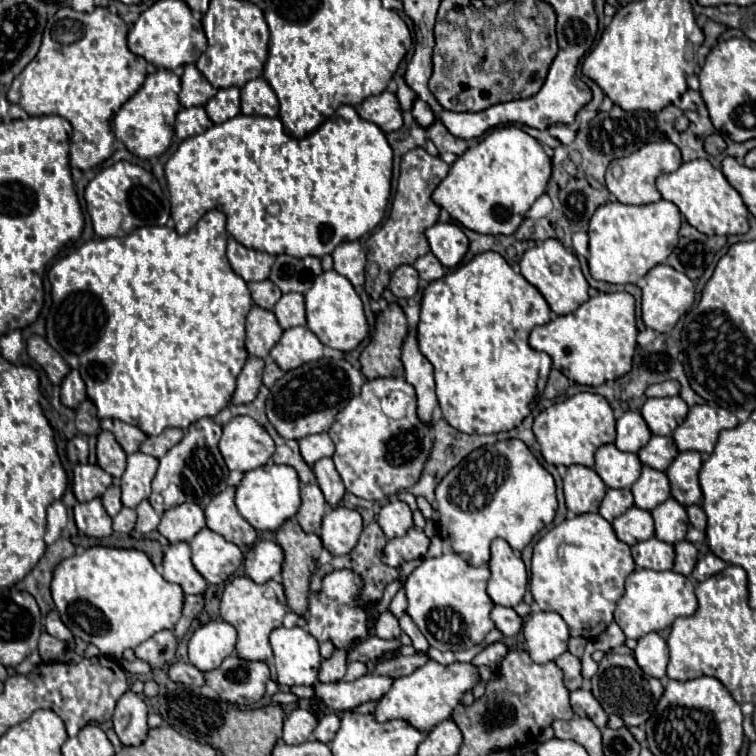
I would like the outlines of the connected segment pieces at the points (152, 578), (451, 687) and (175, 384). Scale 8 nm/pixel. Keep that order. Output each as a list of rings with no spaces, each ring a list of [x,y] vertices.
[[[76,546],[74,556],[62,560],[54,570],[50,590],[52,590],[52,600],[56,604],[56,610],[62,622],[66,624],[66,628],[70,628],[70,632],[76,638],[98,646],[98,650],[112,660],[120,660],[126,648],[136,648],[156,632],[166,628],[172,630],[180,618],[182,604],[184,604],[182,588],[178,584],[166,582],[156,572],[156,568],[152,566],[150,558],[144,552],[106,546],[90,548]]]
[[[428,660],[422,668],[414,670],[410,676],[396,678],[390,692],[386,692],[378,700],[372,716],[378,722],[402,718],[402,720],[410,722],[414,728],[418,728],[420,732],[430,732],[438,722],[450,718],[452,710],[462,700],[462,694],[466,690],[474,688],[474,684],[478,680],[480,680],[480,676],[476,672],[476,666],[472,666],[472,664],[456,662],[456,664],[450,664],[450,666],[442,666],[434,660]]]
[[[220,210],[208,212],[188,234],[176,234],[166,226],[144,226],[136,228],[134,232],[122,238],[102,238],[102,240],[88,240],[82,248],[72,252],[70,256],[58,260],[50,272],[48,280],[52,284],[52,304],[46,316],[46,340],[48,344],[66,360],[66,364],[80,372],[86,394],[98,408],[98,418],[112,418],[122,420],[126,424],[138,426],[148,436],[158,436],[166,428],[180,428],[186,430],[194,420],[202,420],[208,416],[216,416],[222,408],[230,404],[232,392],[236,388],[236,376],[240,374],[242,366],[248,360],[244,348],[244,324],[246,316],[252,308],[252,298],[246,288],[246,282],[230,268],[226,258],[226,214]]]

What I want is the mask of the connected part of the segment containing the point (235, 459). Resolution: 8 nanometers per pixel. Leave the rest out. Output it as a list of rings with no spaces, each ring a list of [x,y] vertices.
[[[236,416],[224,426],[220,452],[230,470],[246,472],[268,464],[274,456],[274,440],[254,418]]]

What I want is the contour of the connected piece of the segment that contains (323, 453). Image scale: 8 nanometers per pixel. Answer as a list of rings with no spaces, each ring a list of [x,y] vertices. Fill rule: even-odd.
[[[326,432],[304,436],[298,440],[298,444],[300,444],[300,454],[308,466],[314,466],[316,460],[334,454],[334,442]]]

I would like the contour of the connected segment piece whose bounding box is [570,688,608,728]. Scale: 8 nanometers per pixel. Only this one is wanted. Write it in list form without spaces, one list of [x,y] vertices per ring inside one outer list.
[[[572,690],[570,692],[570,706],[574,710],[576,716],[582,718],[590,718],[598,728],[606,726],[606,712],[600,708],[600,704],[594,700],[594,696],[590,694],[590,690]]]

